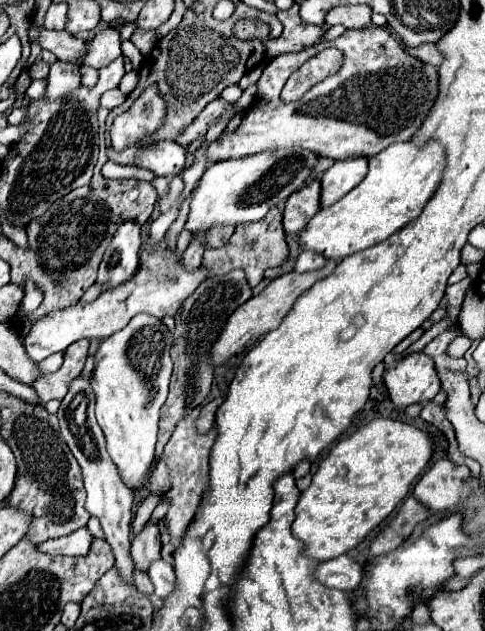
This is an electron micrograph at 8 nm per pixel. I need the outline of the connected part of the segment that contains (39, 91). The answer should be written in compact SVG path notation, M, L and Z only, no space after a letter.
M47 78L32 81L26 90L26 95L28 95L30 98L38 99L43 93L45 93L47 83Z

